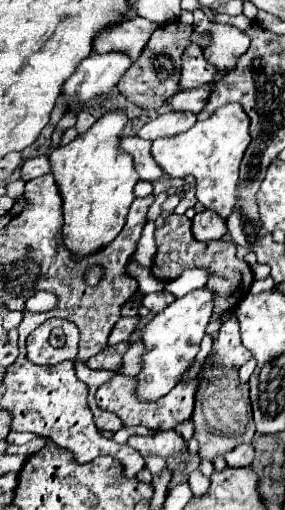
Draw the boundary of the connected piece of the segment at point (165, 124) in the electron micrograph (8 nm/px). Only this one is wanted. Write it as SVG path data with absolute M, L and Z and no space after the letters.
M166 112L144 124L140 130L134 132L134 136L144 140L156 140L162 136L176 136L180 132L186 132L196 122L196 116L190 112Z

